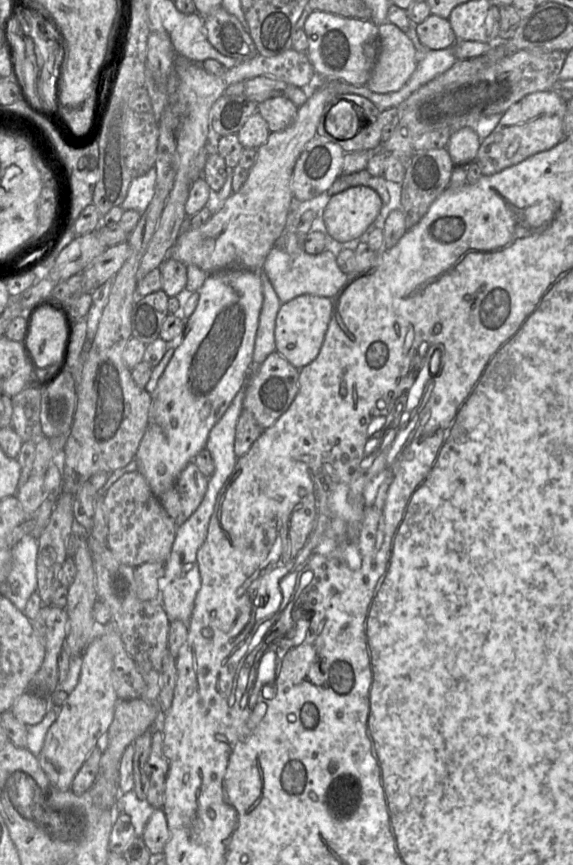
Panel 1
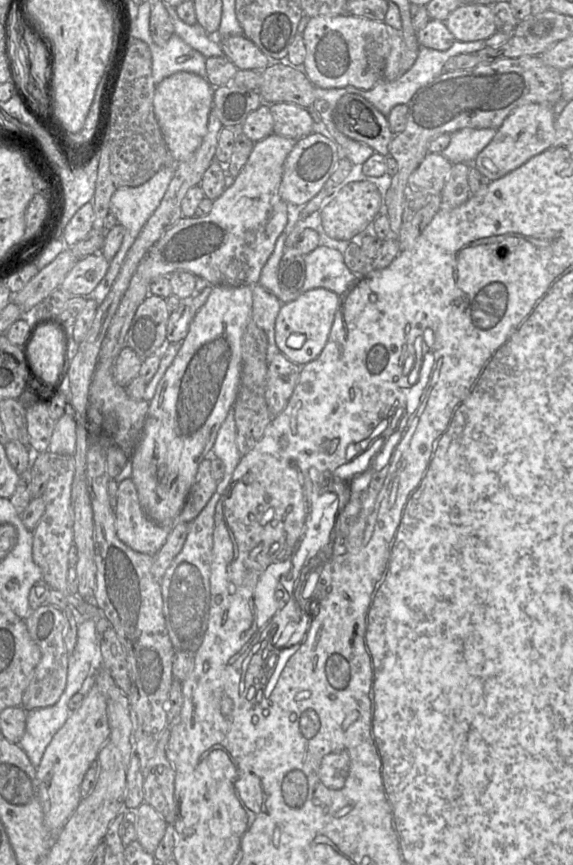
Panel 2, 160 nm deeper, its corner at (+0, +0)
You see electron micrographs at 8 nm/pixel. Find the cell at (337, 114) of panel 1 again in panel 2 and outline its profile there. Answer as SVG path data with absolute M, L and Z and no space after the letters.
M356 93L343 95L333 111L333 121L344 135L366 143L374 152L387 157L388 145L394 136L388 119L362 97Z

